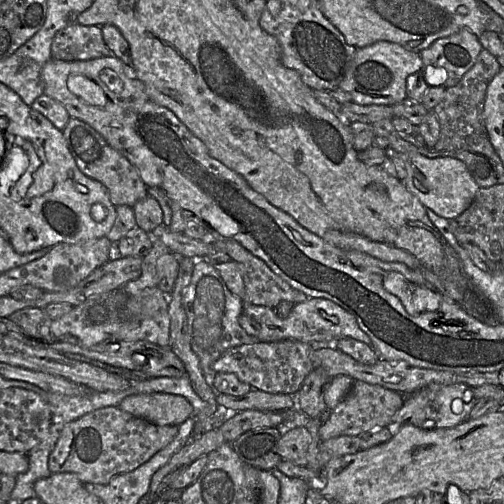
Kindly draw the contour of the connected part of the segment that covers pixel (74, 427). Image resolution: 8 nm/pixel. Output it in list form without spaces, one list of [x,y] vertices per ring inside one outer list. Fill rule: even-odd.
[[[105,407],[66,424],[48,458],[51,474],[74,473],[83,484],[107,484],[117,475],[130,472],[166,447],[178,433],[178,426],[157,425],[124,412]]]

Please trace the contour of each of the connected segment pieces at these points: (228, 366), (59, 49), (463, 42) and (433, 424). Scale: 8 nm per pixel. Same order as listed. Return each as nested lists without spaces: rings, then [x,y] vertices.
[[[291,339],[244,344],[225,351],[212,364],[212,369],[216,373],[232,373],[252,389],[296,395],[306,376],[314,370],[310,360],[312,350],[313,346],[310,343]]]
[[[71,22],[55,34],[51,45],[51,57],[55,60],[86,61],[109,54],[98,25]]]
[[[468,29],[440,38],[419,53],[423,62],[421,74],[428,86],[443,86],[446,89],[455,86],[473,67],[482,49],[478,36]]]
[[[431,385],[405,396],[405,402],[394,415],[391,427],[396,429],[413,425],[420,429],[452,428],[468,419],[476,401],[472,388],[466,385]]]

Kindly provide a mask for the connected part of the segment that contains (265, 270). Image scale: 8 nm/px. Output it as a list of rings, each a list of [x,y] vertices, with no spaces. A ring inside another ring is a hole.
[[[216,239],[210,243],[210,252],[202,259],[205,259],[217,270],[228,290],[243,302],[275,309],[281,301],[296,304],[307,299],[305,294],[293,289],[262,260],[252,255],[238,242]]]

